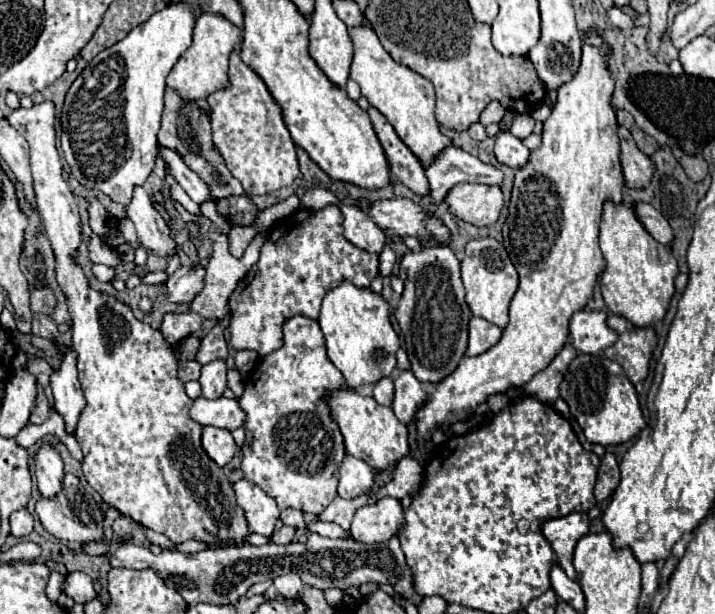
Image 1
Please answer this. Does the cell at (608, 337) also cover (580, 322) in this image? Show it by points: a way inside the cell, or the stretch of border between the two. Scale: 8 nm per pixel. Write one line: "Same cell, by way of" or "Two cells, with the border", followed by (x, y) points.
Same cell, by way of (591, 327)

